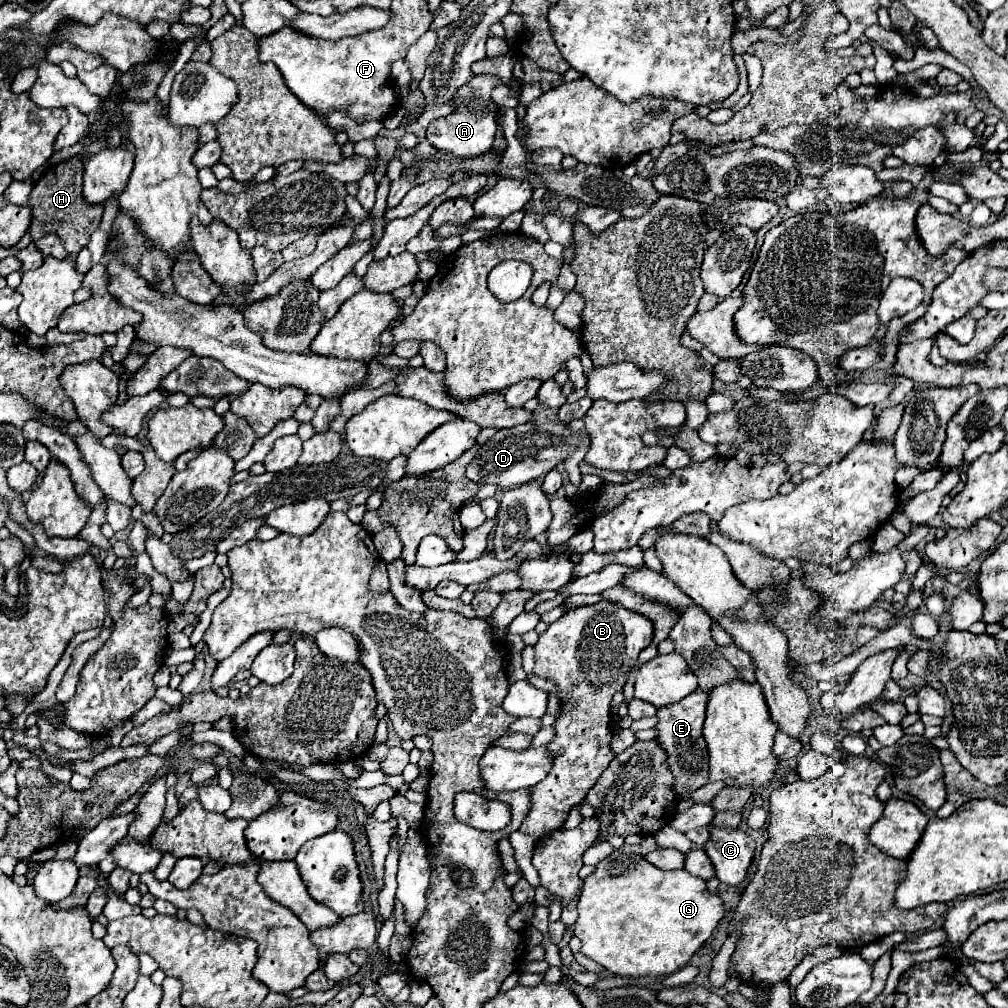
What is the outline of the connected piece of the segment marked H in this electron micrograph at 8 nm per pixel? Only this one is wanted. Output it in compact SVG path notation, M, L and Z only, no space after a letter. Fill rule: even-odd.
M70 158L66 162L60 162L46 170L46 174L34 184L30 192L30 210L32 210L32 224L30 224L30 236L32 240L40 240L46 234L58 234L60 240L70 248L70 256L76 256L90 240L92 232L98 230L104 206L88 206L82 198L82 158Z

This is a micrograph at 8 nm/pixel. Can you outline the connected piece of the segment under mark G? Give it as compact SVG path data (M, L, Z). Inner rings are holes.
M614 850L606 860L602 860L598 866L596 866L596 872L592 876L586 878L586 884L584 884L584 890L582 890L582 898L578 902L578 920L576 920L576 928L574 928L574 934L580 938L582 942L582 954L598 964L602 964L608 972L616 974L616 976L630 976L630 978L640 978L640 976L666 976L666 974L672 974L676 970L680 970L692 956L694 952L712 936L716 924L722 920L724 916L724 902L718 894L712 894L708 892L706 888L706 882L700 880L698 876L692 876L688 874L686 870L674 870L674 872L664 872L664 870L658 870L654 868L652 864L648 864L644 860L644 856L638 856L638 854L622 854L618 850Z

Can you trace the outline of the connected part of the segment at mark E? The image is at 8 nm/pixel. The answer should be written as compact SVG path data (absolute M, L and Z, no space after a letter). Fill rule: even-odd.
M692 692L678 704L660 708L656 714L658 716L656 730L660 732L658 742L668 752L668 764L676 778L674 790L684 800L688 800L698 788L708 784L708 748L702 736L702 722L706 718L706 702L708 702L706 692Z

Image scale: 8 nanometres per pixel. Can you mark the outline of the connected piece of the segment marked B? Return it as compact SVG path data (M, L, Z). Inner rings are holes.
M602 600L592 606L572 608L560 620L550 624L544 634L540 634L538 642L534 644L534 662L536 662L534 674L552 680L558 686L558 696L562 698L562 714L558 714L558 720L554 724L556 736L548 744L550 752L554 754L554 766L540 784L530 788L532 808L528 812L528 818L522 822L520 832L540 838L550 830L560 830L564 826L570 808L586 798L588 790L596 784L598 776L606 770L606 766L614 758L614 752L610 750L610 740L612 740L610 700L618 690L624 688L626 678L632 666L636 664L638 654L646 646L650 646L650 642L652 642L652 622L646 616L640 616L632 610L624 610L620 604L608 600Z

